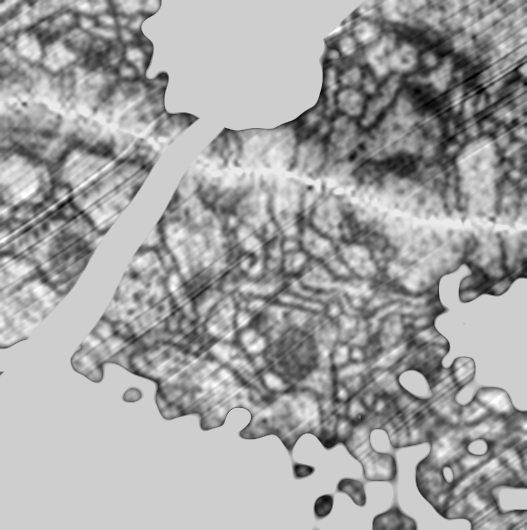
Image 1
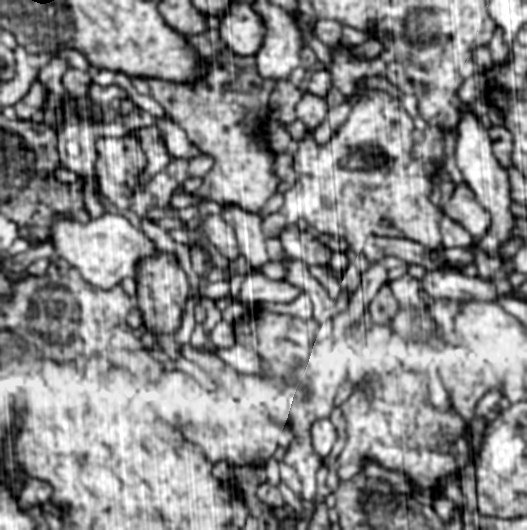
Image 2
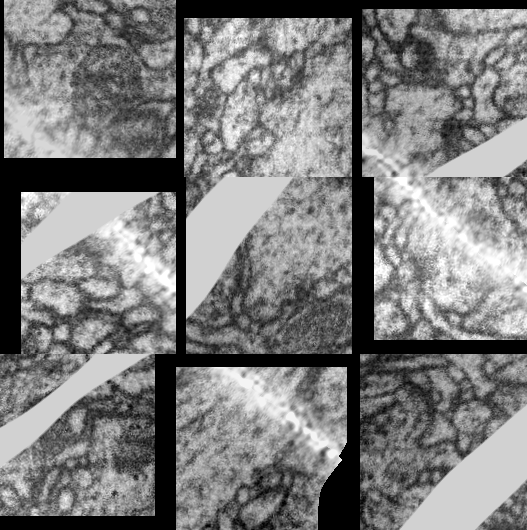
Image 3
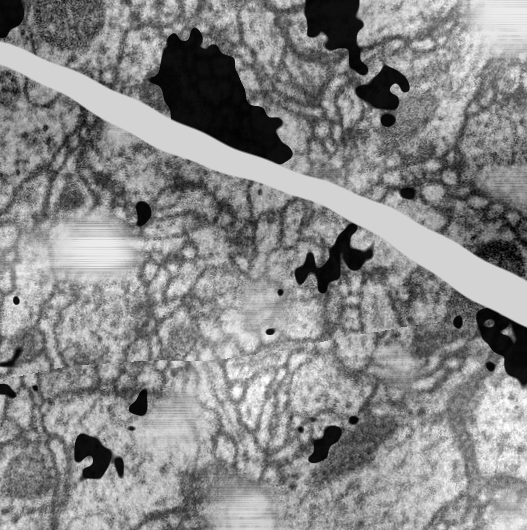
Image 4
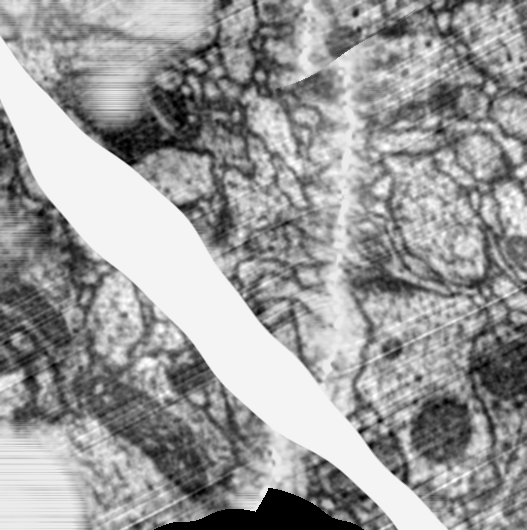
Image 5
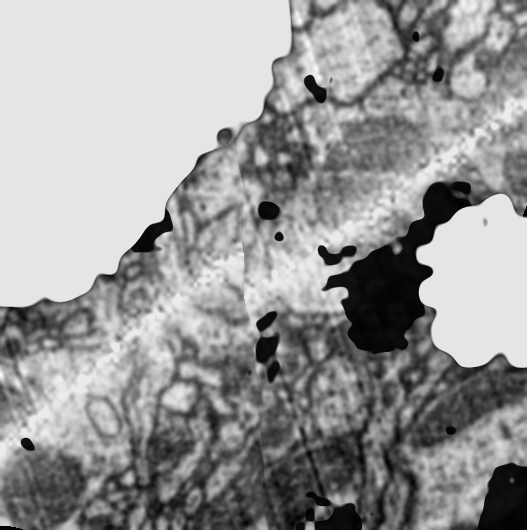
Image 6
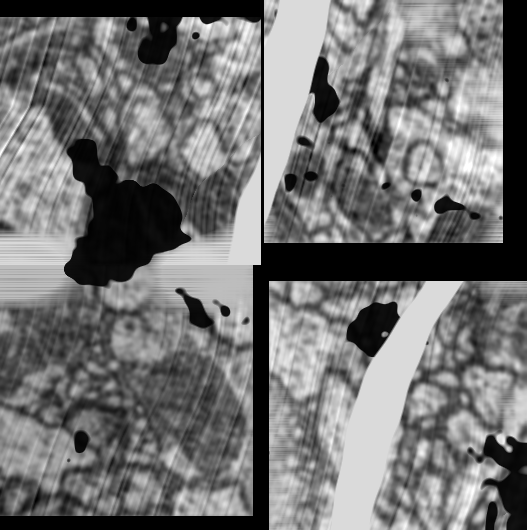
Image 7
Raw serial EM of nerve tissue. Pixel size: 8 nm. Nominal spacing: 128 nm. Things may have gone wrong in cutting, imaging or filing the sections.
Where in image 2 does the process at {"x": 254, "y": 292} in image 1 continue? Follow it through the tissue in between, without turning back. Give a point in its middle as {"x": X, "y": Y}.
{"x": 256, "y": 288}

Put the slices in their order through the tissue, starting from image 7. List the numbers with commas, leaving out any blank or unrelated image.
7, 6, 5, 4, 3, 2, 1

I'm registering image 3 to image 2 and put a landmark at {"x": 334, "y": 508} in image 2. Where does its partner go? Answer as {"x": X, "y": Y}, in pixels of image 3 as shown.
{"x": 208, "y": 151}

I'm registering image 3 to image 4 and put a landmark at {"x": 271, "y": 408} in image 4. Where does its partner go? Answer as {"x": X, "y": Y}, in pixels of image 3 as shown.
{"x": 268, "y": 33}

